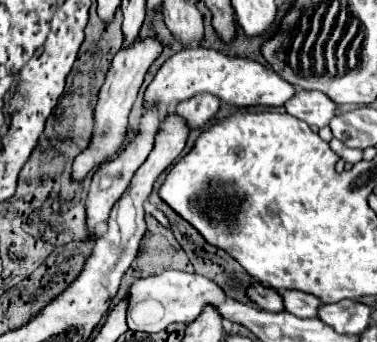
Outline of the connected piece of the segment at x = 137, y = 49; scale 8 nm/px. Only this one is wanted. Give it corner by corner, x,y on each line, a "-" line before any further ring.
138,40
130,48
120,50
114,56
106,80
98,92
98,102
94,106
94,132
90,144
72,162
72,172
70,172
72,182
82,182
94,168
102,166
110,156
114,156
120,150
122,142
126,140
128,114
138,96
138,88
142,86
144,74
148,72
150,64
160,56
160,52
162,52
160,40

